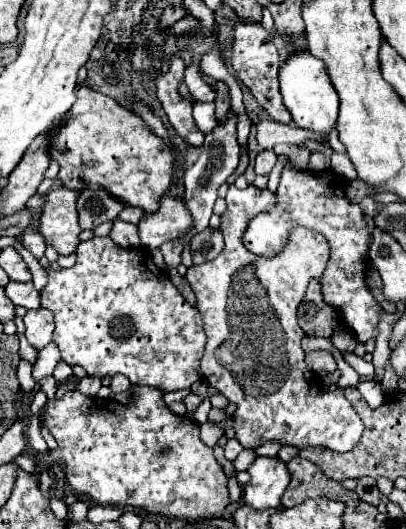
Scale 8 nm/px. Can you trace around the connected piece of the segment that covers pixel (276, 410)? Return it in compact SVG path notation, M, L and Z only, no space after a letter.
M229 185L225 201L227 211L221 215L219 227L225 237L225 249L217 259L203 265L193 265L187 271L187 281L197 295L197 309L203 315L207 333L201 371L211 387L215 387L221 395L237 405L237 411L233 415L235 439L245 449L257 449L267 441L277 441L281 445L293 445L297 449L327 447L337 453L347 453L359 443L365 429L363 421L353 405L345 399L343 389L335 389L333 393L317 393L321 385L317 383L315 373L309 371L303 361L305 355L301 349L301 337L305 333L297 325L297 307L305 297L305 289L311 279L321 279L329 261L329 243L317 231L295 227L291 231L289 243L285 245L285 251L275 257L255 257L245 249L241 237L247 229L247 223L257 213L269 211L273 207L275 195L267 189L255 189L253 185L243 191L235 185Z

